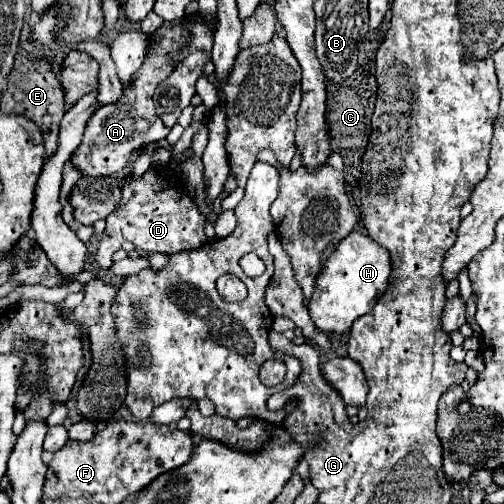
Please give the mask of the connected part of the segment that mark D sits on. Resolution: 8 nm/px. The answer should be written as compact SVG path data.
M151 168L139 180L127 182L125 188L121 190L121 200L115 212L107 216L107 228L101 236L95 260L101 268L109 268L113 262L111 256L123 246L123 242L133 242L141 254L145 252L169 254L169 252L193 250L207 240L203 226L205 218L197 210L193 198L185 190L177 188L169 176L161 176L155 172L155 168Z

